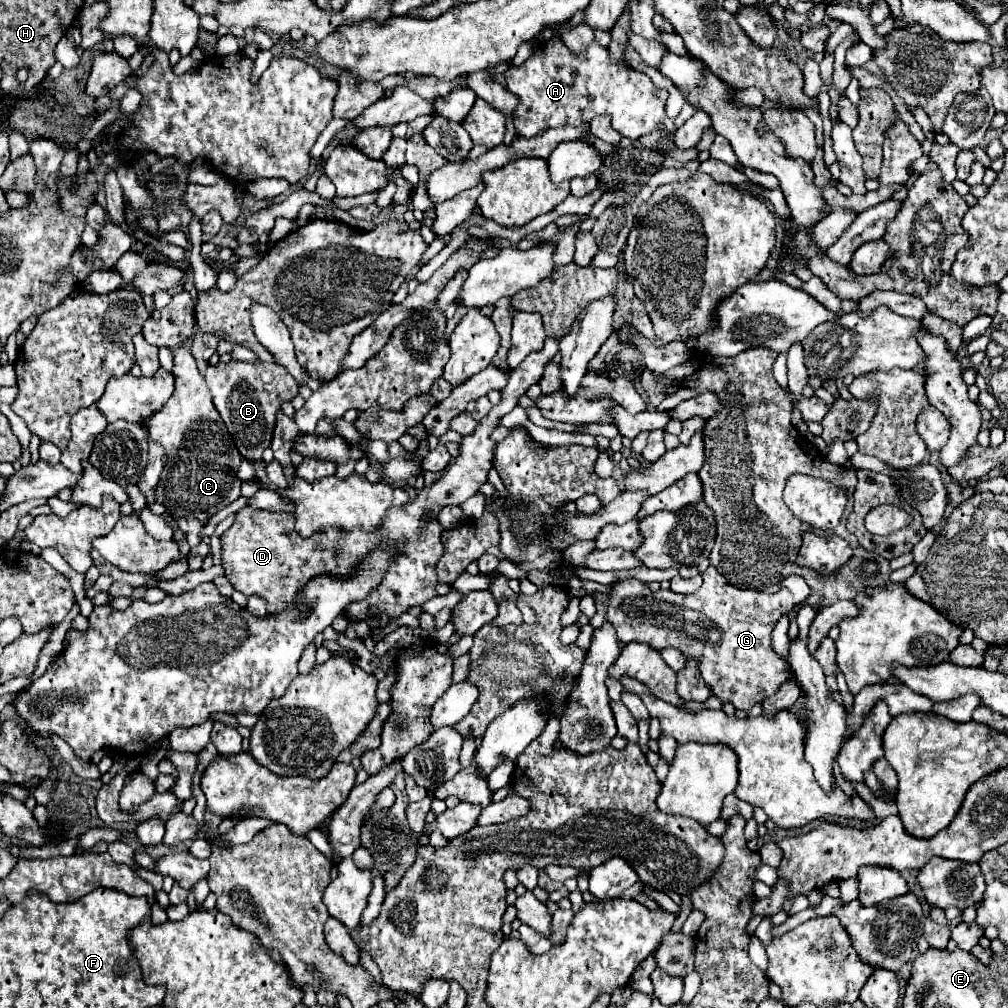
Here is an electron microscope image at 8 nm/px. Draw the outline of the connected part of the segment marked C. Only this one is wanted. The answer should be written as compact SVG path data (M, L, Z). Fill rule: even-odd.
M186 348L174 350L172 374L176 378L174 394L164 408L146 422L150 440L160 444L166 452L166 464L158 486L154 488L154 496L156 502L160 502L176 518L196 518L202 524L208 524L216 512L240 496L242 480L234 468L240 466L242 456L212 404L210 390L196 368L196 360Z

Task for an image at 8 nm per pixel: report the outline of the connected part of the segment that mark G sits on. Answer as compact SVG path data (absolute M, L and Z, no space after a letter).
M708 566L702 578L704 584L694 594L676 594L672 590L652 592L640 580L616 582L610 590L606 620L614 624L624 644L646 642L656 650L672 646L686 658L698 658L702 678L712 692L722 702L730 702L738 710L748 710L774 694L790 678L788 662L774 652L770 634L782 614L788 614L810 596L810 586L802 576L788 576L776 594L754 592L728 584L714 566Z

